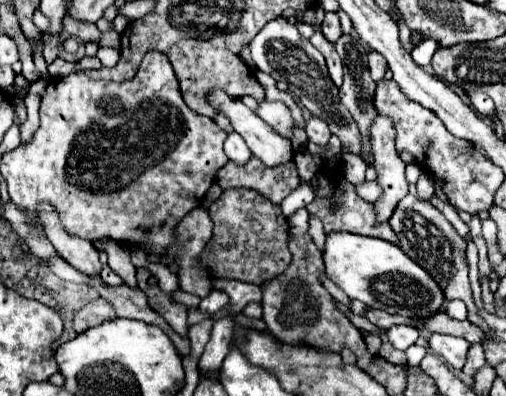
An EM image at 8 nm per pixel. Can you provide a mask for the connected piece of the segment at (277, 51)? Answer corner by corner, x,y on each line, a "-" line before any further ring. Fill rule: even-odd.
277,17
269,21
251,41
251,57
259,71
271,75
277,81
285,81
289,85
289,93
295,95
295,99
299,99
299,103
305,105
313,115
323,117
329,123
331,133
335,133
341,139
343,147
349,147
351,153
359,155
357,123
343,107
343,103
339,103
339,91
329,79
323,55
307,39
301,37
295,23
291,23
287,17

